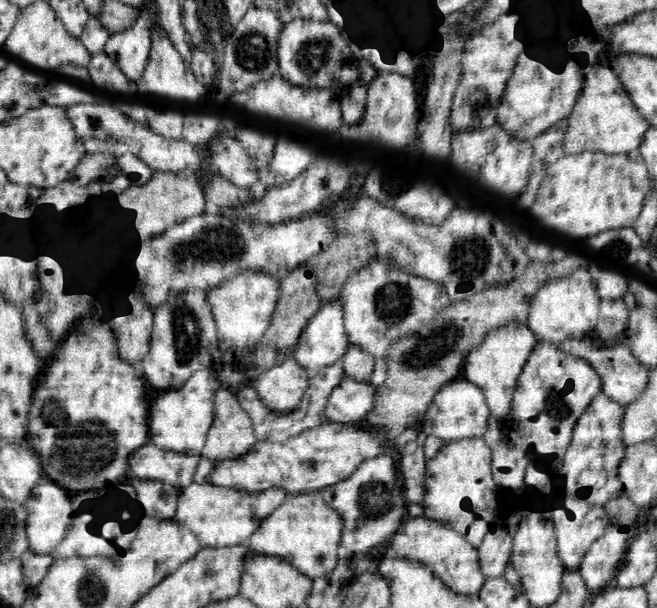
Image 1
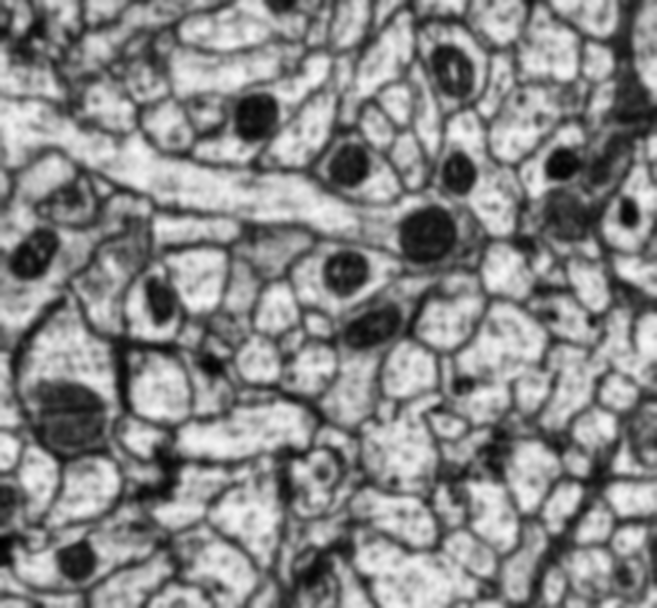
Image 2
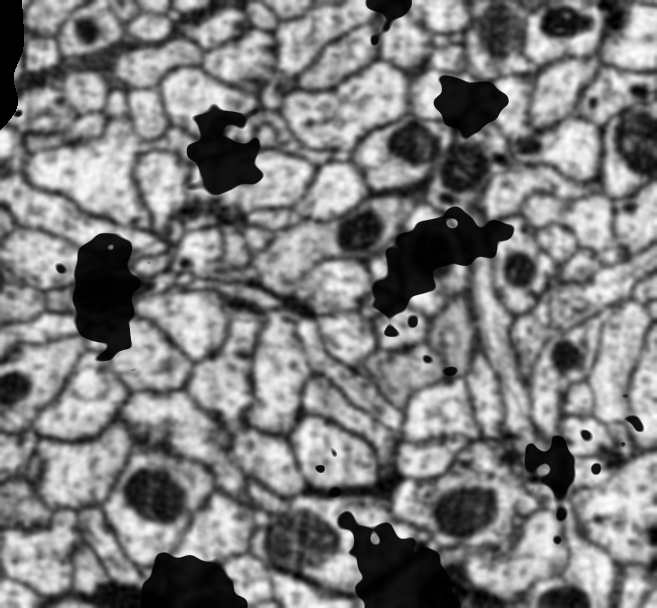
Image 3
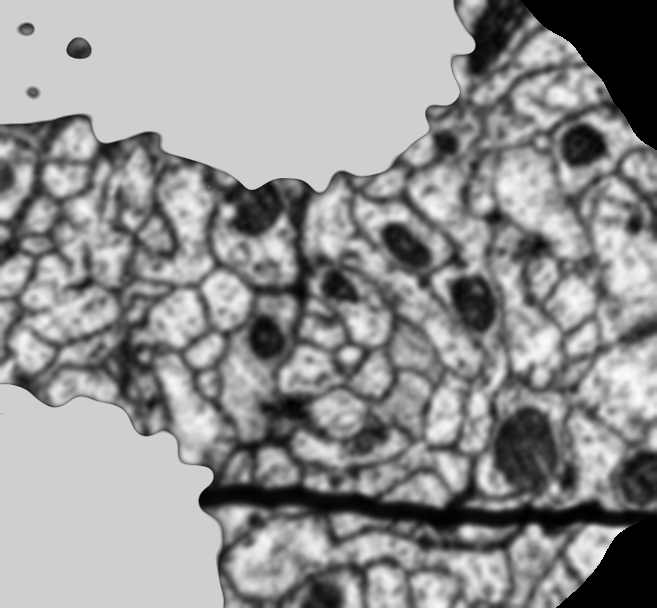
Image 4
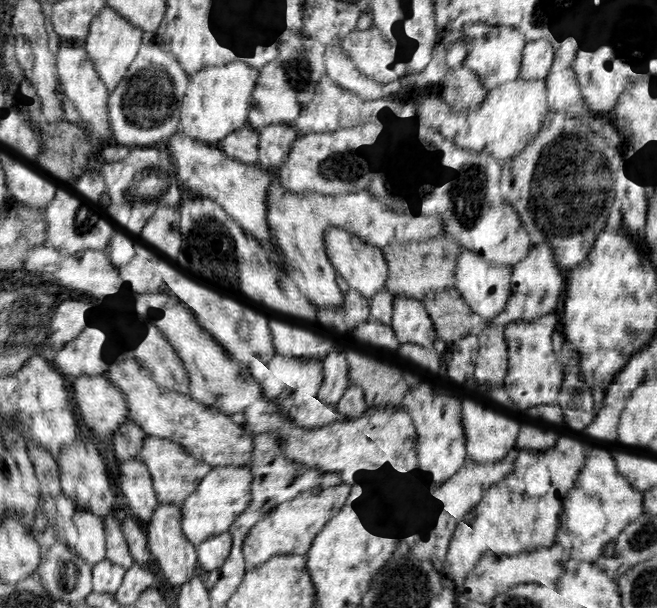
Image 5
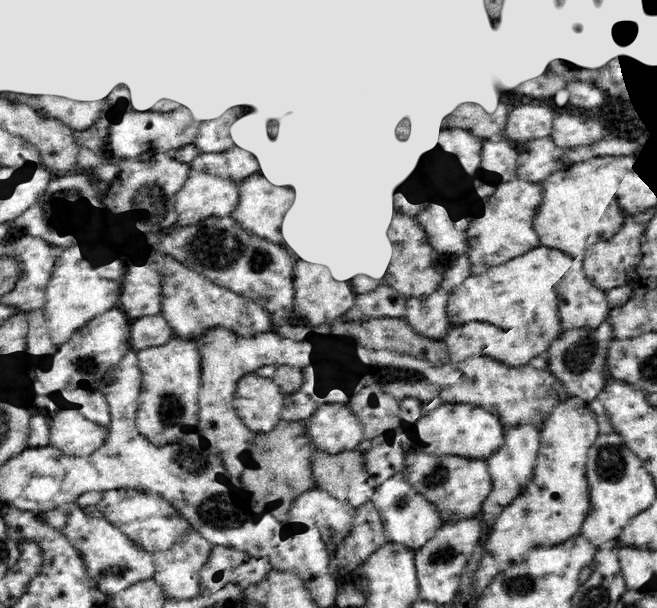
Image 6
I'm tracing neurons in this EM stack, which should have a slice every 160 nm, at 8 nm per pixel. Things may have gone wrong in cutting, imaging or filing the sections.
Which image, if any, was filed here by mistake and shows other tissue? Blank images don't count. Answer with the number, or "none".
none

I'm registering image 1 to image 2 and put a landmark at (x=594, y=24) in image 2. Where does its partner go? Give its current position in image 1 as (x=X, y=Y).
(x=654, y=103)

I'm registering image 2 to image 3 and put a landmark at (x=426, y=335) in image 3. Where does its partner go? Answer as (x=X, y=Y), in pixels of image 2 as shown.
(x=261, y=289)

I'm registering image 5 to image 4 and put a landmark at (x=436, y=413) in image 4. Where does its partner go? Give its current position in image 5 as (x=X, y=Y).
(x=465, y=288)

